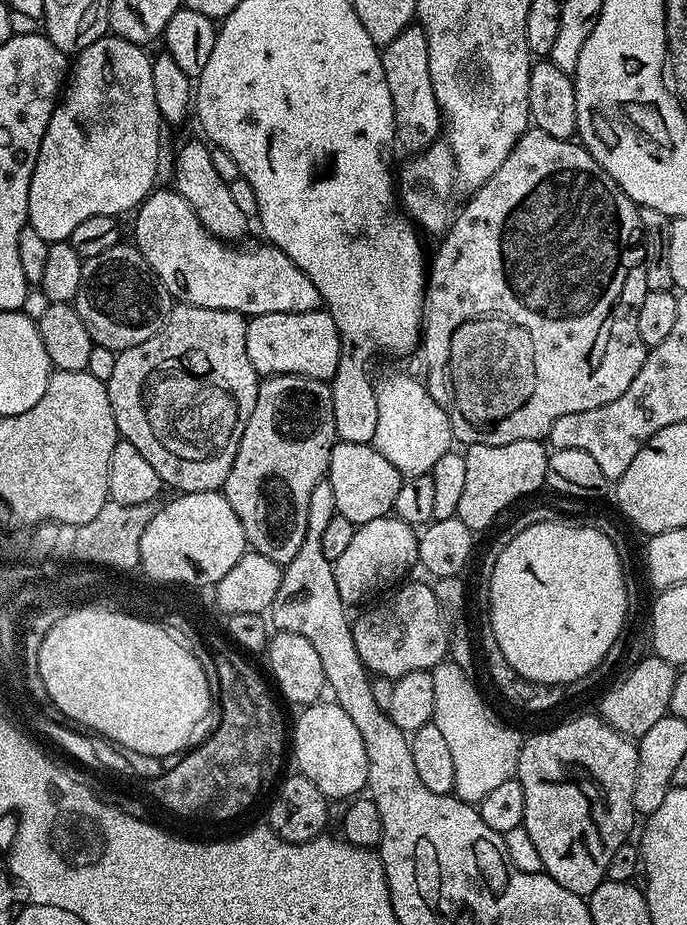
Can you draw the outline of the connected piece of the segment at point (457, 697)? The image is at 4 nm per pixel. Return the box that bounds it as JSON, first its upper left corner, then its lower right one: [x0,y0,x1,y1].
[431,662,520,805]

